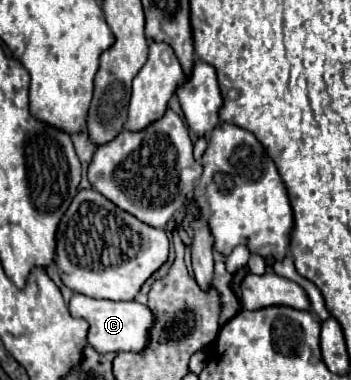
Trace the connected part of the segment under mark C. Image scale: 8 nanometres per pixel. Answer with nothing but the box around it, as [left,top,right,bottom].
[70,293,154,353]

